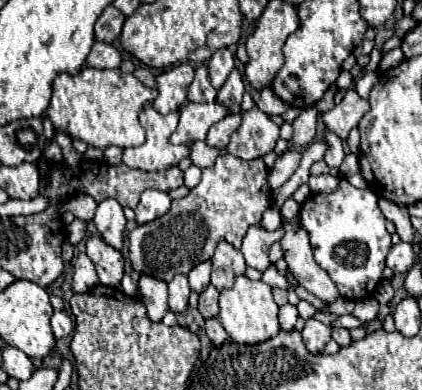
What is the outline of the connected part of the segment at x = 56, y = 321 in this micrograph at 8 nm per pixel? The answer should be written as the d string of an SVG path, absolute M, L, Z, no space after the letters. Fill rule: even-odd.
M65 310L53 314L53 318L51 318L51 330L53 330L55 340L61 340L61 338L65 338L65 336L71 334L71 330L73 330L73 320L69 318L69 314L67 314Z

